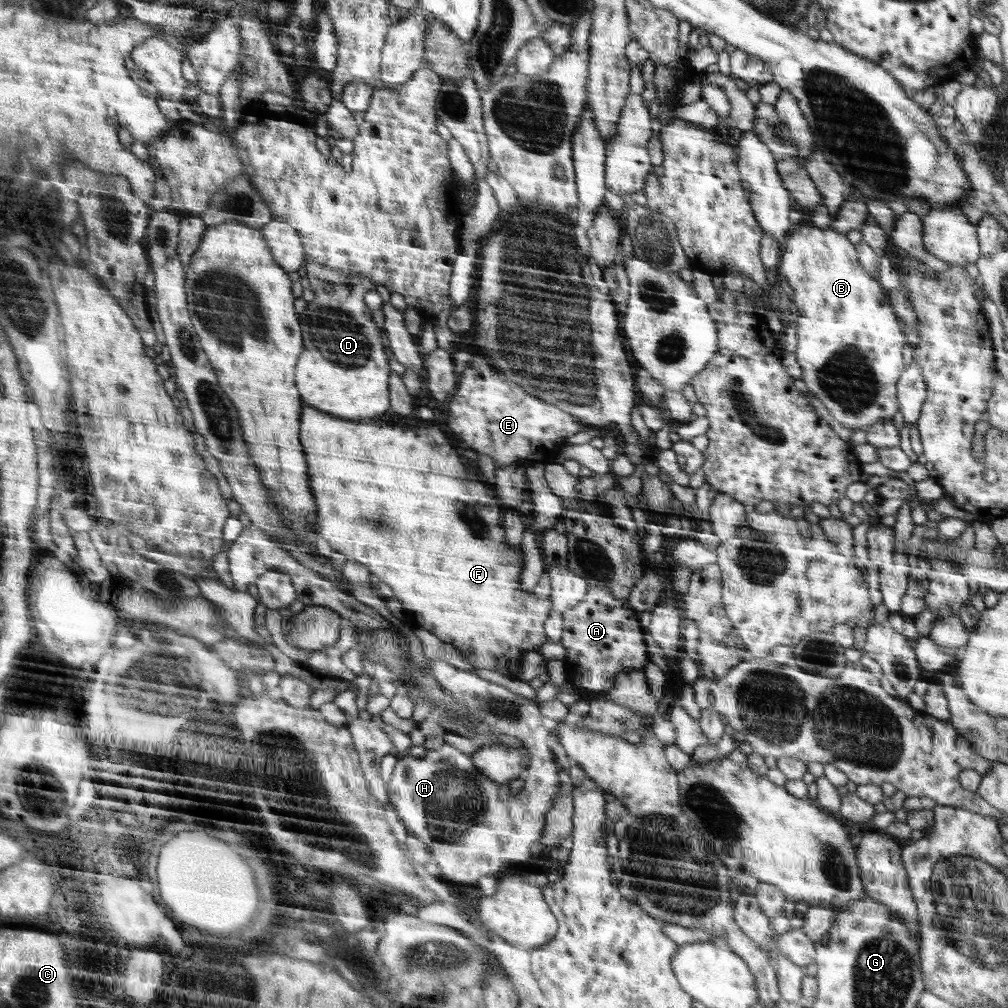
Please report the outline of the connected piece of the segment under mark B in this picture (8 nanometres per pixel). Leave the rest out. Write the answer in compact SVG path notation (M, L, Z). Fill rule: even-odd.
M813 224L810 226L803 225L798 227L788 238L787 242L782 244L782 254L780 263L776 267L777 271L777 287L782 294L788 297L792 303L796 304L798 311L798 320L795 321L794 327L798 334L798 344L796 349L796 361L802 368L802 377L804 384L828 408L828 412L834 416L835 420L840 422L842 426L850 427L852 430L863 429L869 425L881 422L883 419L892 418L898 412L898 382L902 370L904 370L905 362L902 362L902 353L904 344L906 344L906 336L904 336L904 326L898 320L898 316L894 314L888 296L884 294L884 288L874 280L874 277L868 272L859 260L859 252L854 250L854 244L846 240L846 236L834 232L831 228L823 230L816 228Z

